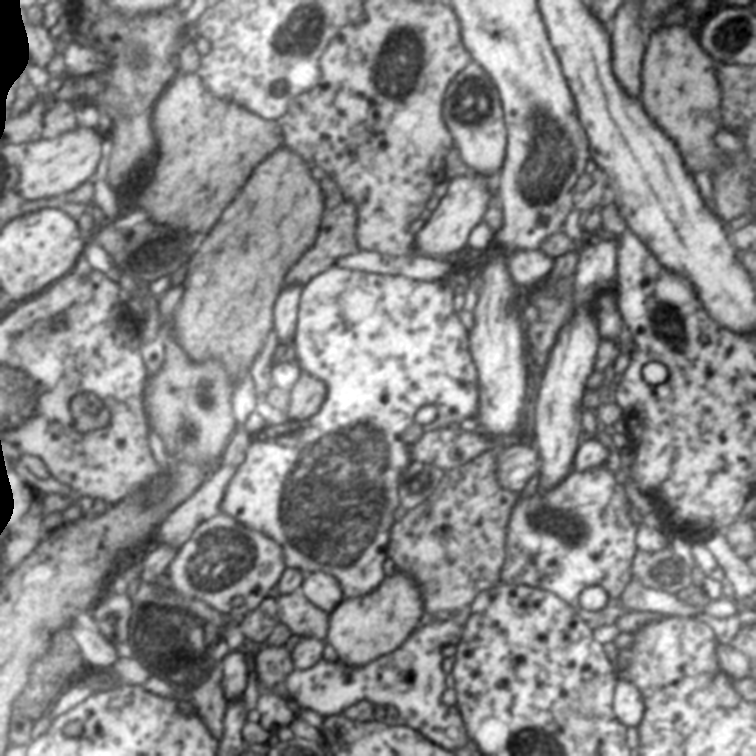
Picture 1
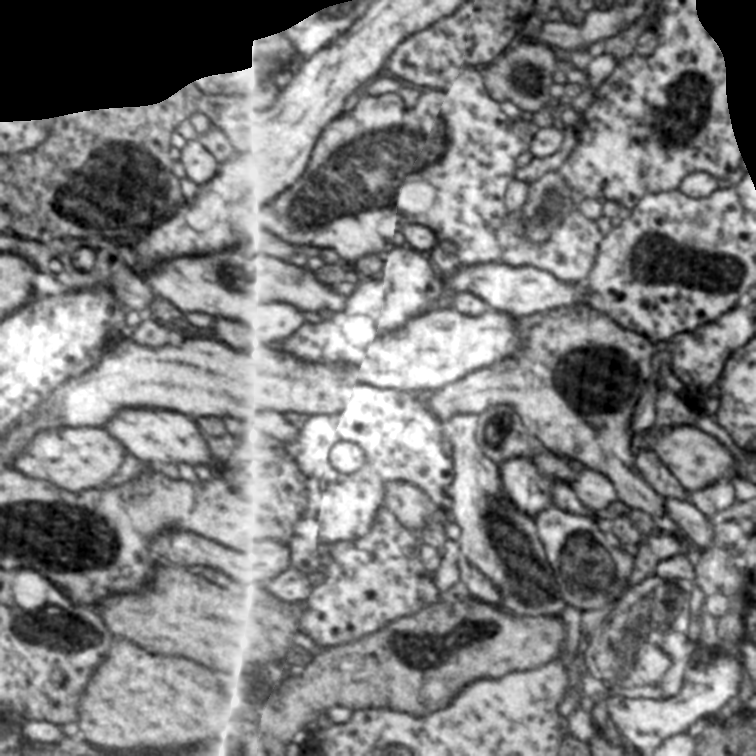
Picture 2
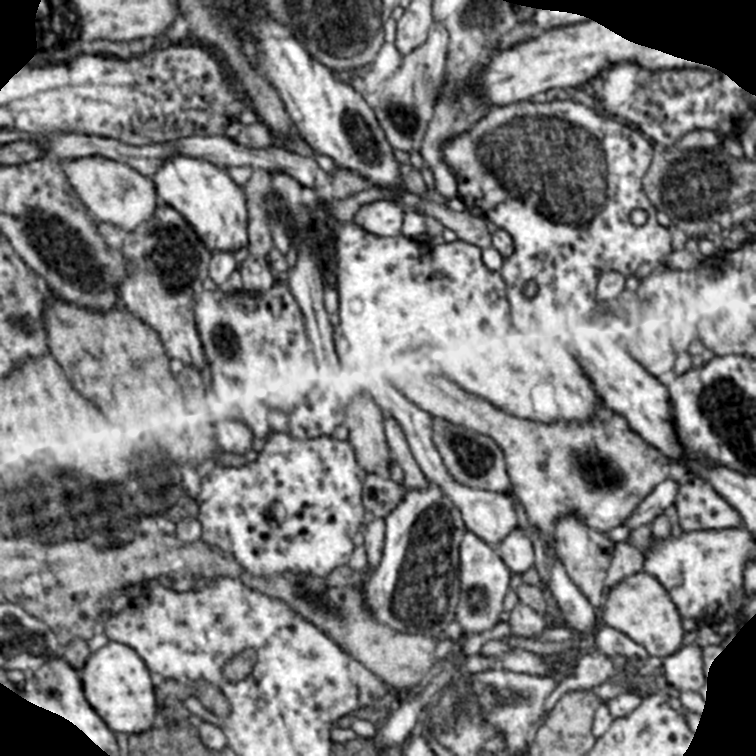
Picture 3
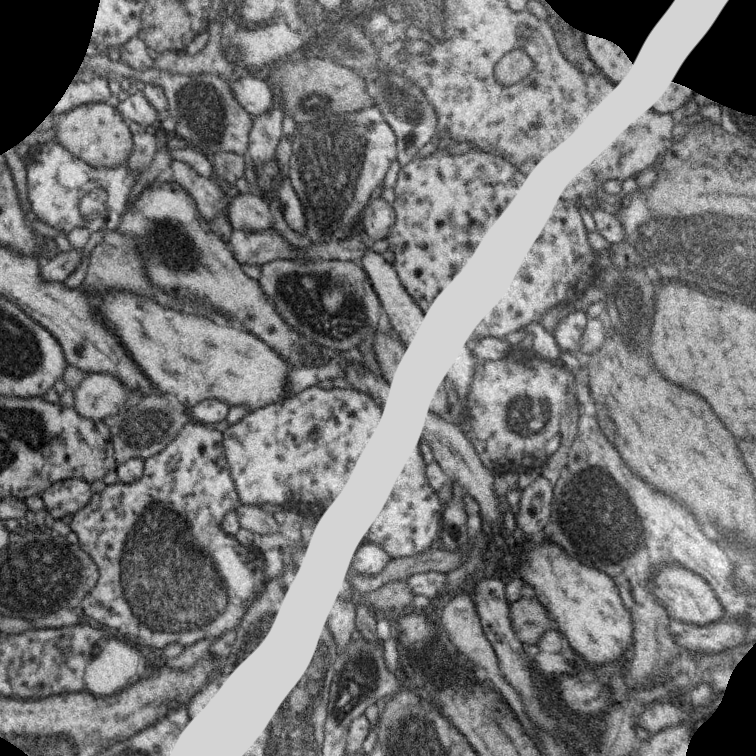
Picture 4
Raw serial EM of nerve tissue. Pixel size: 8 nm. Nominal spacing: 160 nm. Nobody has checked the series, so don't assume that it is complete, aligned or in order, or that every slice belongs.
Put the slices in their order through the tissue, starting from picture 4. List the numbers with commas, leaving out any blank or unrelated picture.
4, 3, 2, 1

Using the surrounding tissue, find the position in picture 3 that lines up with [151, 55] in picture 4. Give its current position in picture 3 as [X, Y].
[599, 698]

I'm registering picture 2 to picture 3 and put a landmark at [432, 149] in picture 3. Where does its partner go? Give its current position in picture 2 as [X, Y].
[282, 220]

